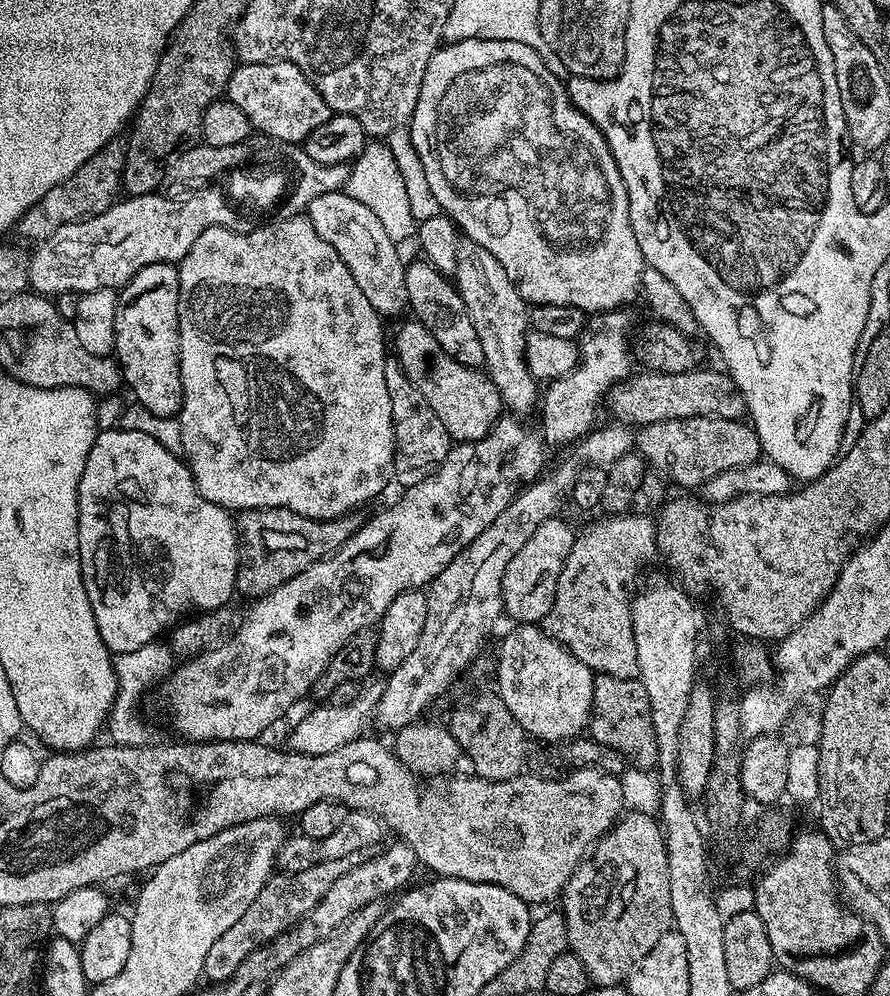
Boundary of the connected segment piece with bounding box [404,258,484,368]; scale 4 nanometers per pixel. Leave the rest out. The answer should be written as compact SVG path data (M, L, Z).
M417 258L413 264L411 261L405 267L404 273L411 315L419 320L422 326L426 326L430 334L434 334L434 342L438 342L438 346L442 346L442 350L446 350L446 354L450 354L454 362L480 368L484 363L482 342L474 330L474 322L470 322L466 302L462 302L455 283L423 258Z

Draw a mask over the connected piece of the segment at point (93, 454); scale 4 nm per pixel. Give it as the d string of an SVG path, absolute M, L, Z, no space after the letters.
M117 426L101 431L97 435L94 446L90 446L90 454L86 458L86 470L82 470L82 479L84 480L84 488L78 486L78 502L84 500L84 520L78 518L78 542L84 540L84 552L80 555L80 565L82 566L82 578L84 579L84 585L86 586L86 594L92 592L92 599L90 599L90 606L96 604L94 609L94 622L98 623L98 634L102 634L102 642L104 645L109 646L109 652L113 654L119 654L122 652L129 652L130 650L138 650L138 646L146 646L153 643L157 639L156 636L159 632L167 633L173 626L181 623L185 618L191 617L193 614L203 614L205 612L212 612L215 608L223 608L229 603L228 599L234 596L236 592L236 567L238 566L238 533L233 517L230 515L229 509L219 508L214 502L210 502L206 498L202 498L202 494L196 489L196 483L192 477L192 471L188 469L187 463L177 453L166 450L166 446L162 446L162 442L158 442L158 438L150 438L150 434L142 434L138 430L133 428L126 428L123 426Z

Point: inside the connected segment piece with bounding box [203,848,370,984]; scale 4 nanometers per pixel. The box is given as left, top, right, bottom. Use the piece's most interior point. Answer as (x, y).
(288, 897)

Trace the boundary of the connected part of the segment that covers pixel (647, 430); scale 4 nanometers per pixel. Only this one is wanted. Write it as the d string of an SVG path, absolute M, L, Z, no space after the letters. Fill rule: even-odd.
M713 416L674 418L645 424L635 433L634 444L639 455L661 476L684 488L699 489L710 478L726 470L757 463L762 456L760 439L751 423Z

